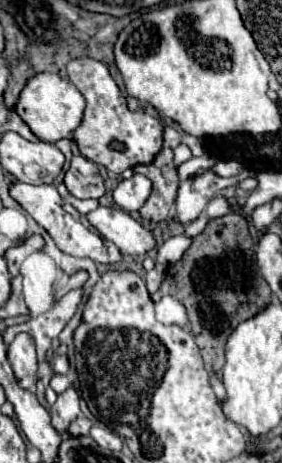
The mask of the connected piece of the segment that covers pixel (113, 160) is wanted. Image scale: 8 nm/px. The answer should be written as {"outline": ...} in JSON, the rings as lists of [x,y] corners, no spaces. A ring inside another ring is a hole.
{"outline":[[[89,57],[73,59],[67,65],[67,75],[87,101],[85,117],[83,117],[81,125],[73,131],[73,139],[81,151],[81,155],[97,165],[103,165],[107,171],[111,171],[115,175],[121,175],[125,169],[131,169],[135,165],[151,163],[163,145],[163,123],[147,113],[133,113],[127,109],[125,97],[119,91],[117,83],[113,81],[105,63],[89,59]],[[111,141],[123,141],[127,149],[111,151],[107,147]]]}

